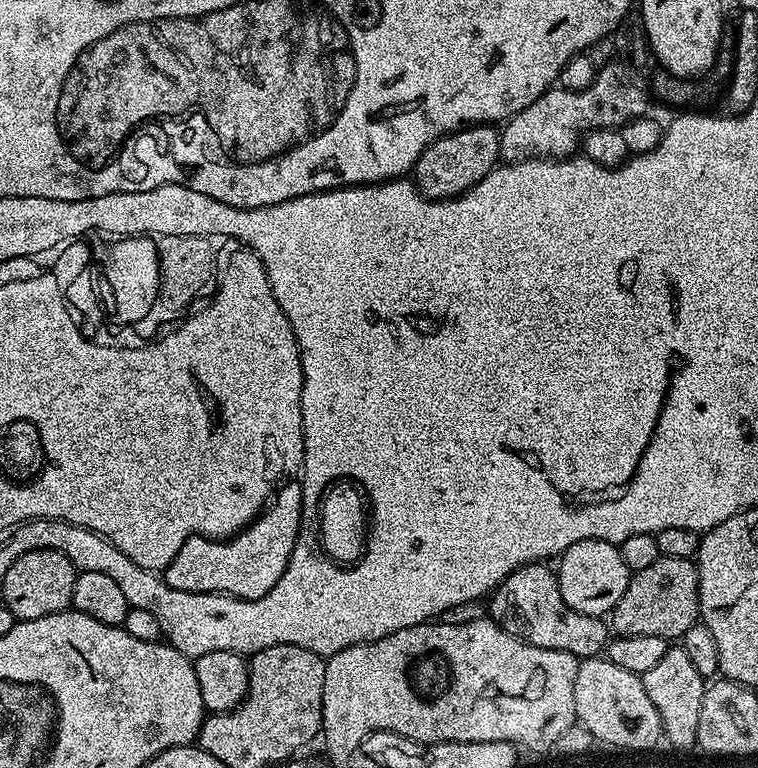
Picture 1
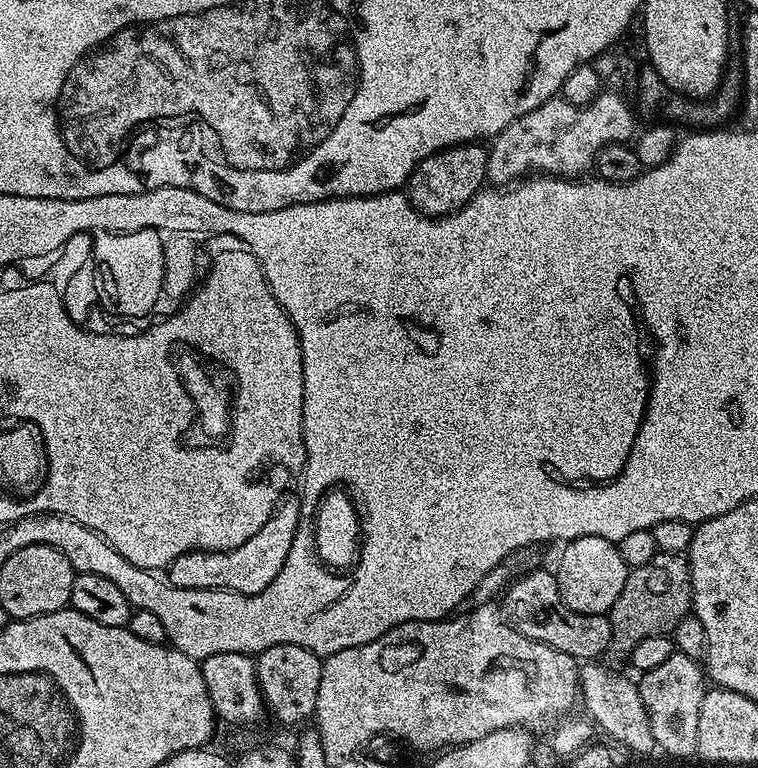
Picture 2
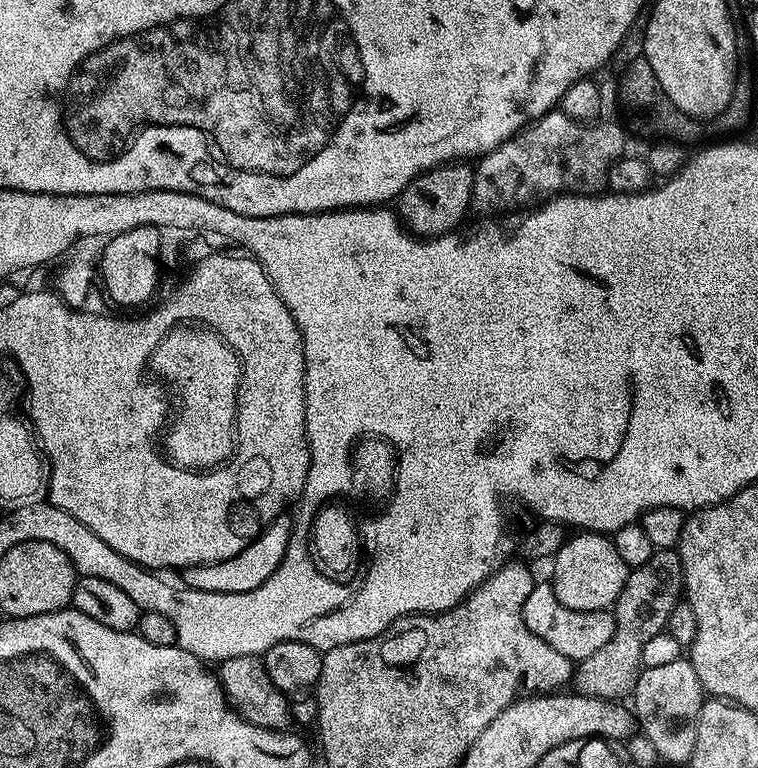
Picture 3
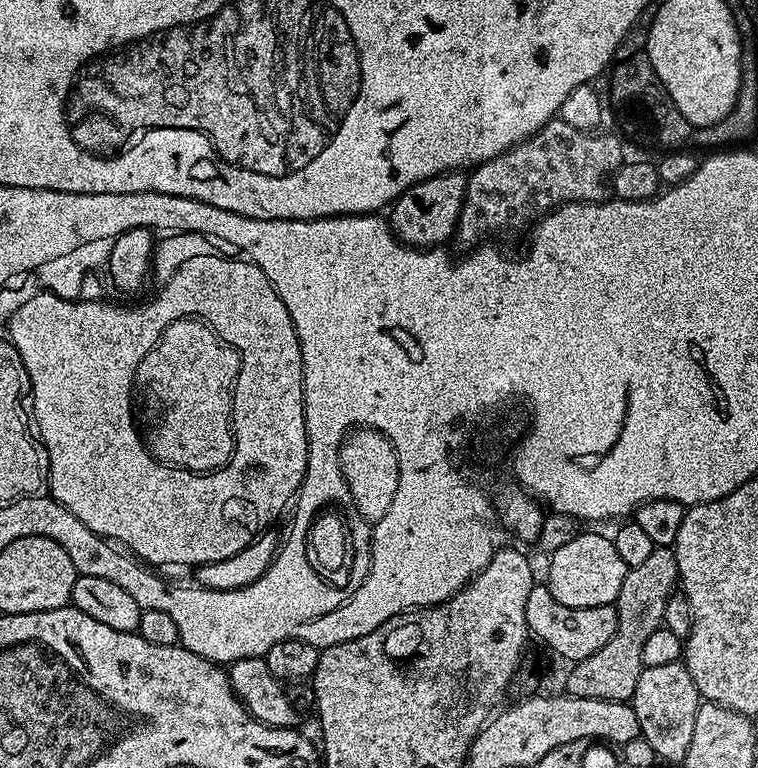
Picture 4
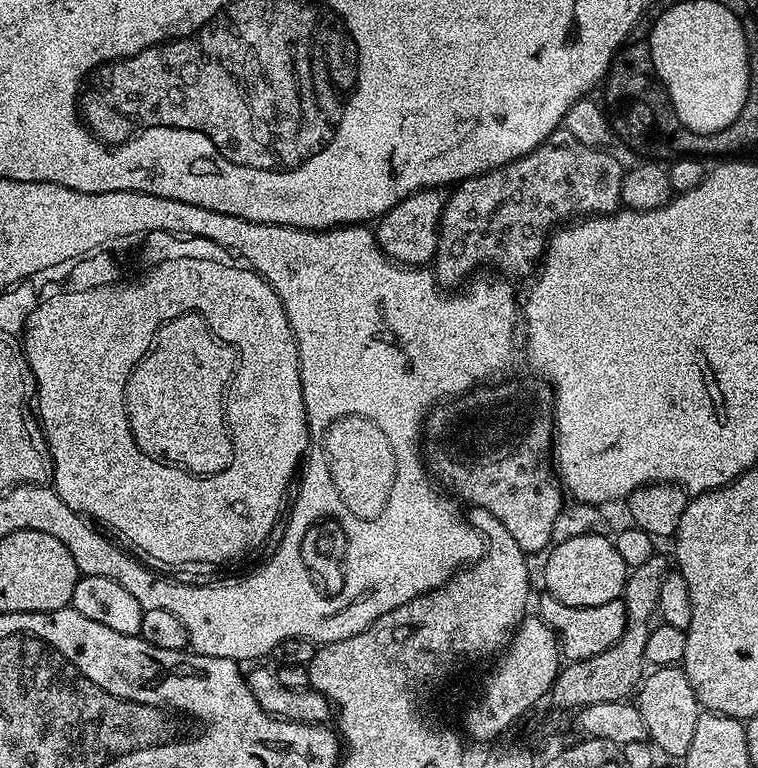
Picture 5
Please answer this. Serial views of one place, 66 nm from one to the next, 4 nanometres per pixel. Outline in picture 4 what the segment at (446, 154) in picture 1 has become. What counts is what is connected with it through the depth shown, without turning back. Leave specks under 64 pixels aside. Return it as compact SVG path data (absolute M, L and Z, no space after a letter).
M463 171L441 172L438 176L431 176L414 186L410 186L397 198L396 203L391 205L390 223L392 233L399 238L400 243L408 245L410 248L426 249L447 245L447 240L453 239L456 231L456 223L460 220L460 211L466 198L466 188L468 186L468 176Z

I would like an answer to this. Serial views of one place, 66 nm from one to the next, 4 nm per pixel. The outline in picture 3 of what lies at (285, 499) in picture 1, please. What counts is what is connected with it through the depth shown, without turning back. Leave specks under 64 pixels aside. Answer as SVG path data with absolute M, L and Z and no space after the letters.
M286 514L276 516L234 558L216 564L192 565L183 569L181 583L190 589L206 590L208 593L246 593L264 584L285 557L286 546L292 536L293 519Z

